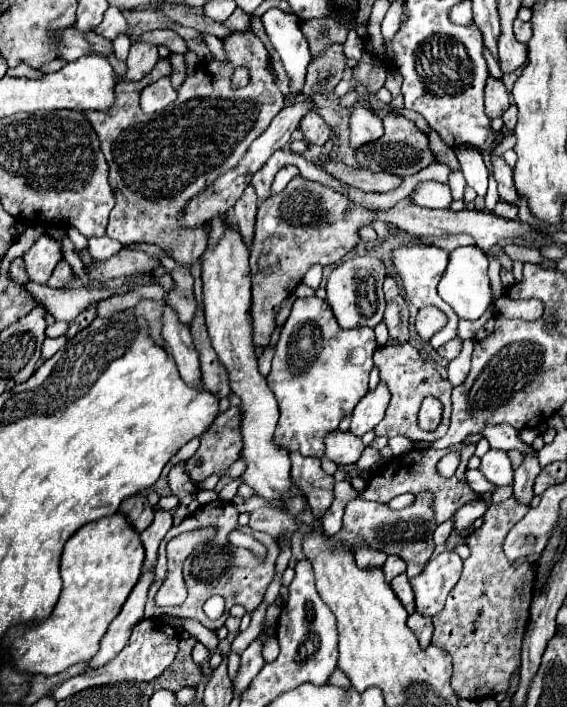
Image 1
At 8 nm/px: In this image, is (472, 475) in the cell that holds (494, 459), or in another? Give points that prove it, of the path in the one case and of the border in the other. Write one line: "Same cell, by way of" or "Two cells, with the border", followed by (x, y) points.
Two cells, with the border (479, 469), (487, 477), (487, 480), (489, 480), (489, 482), (496, 484), (498, 487)

